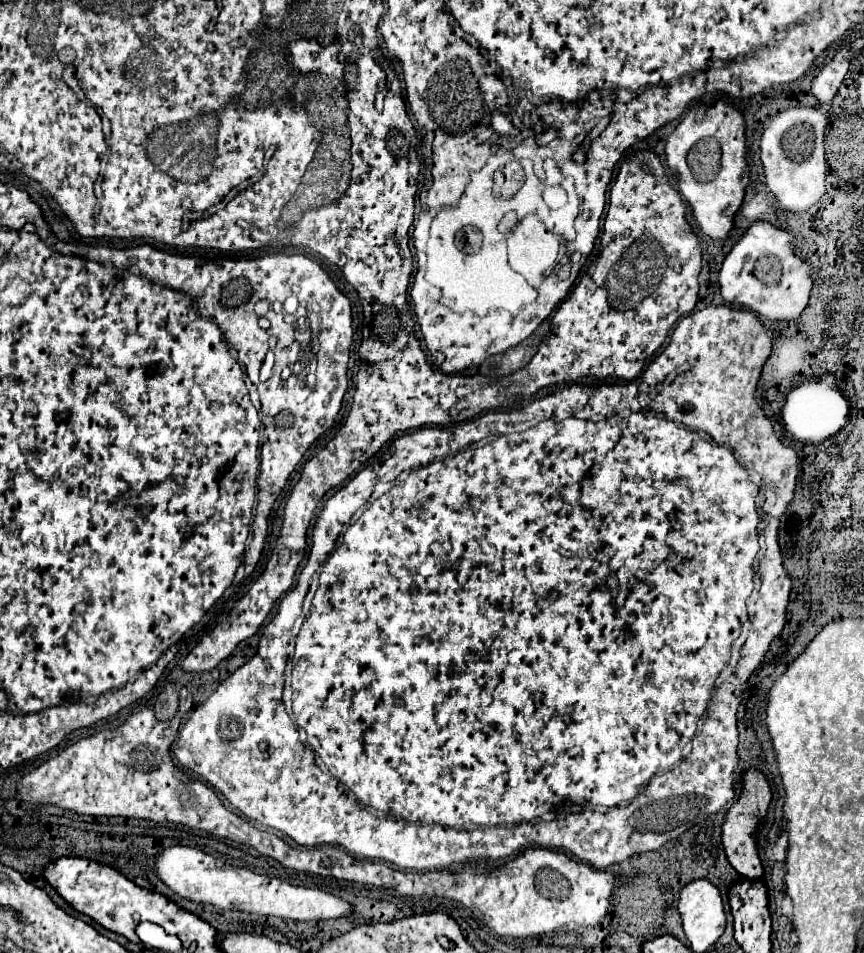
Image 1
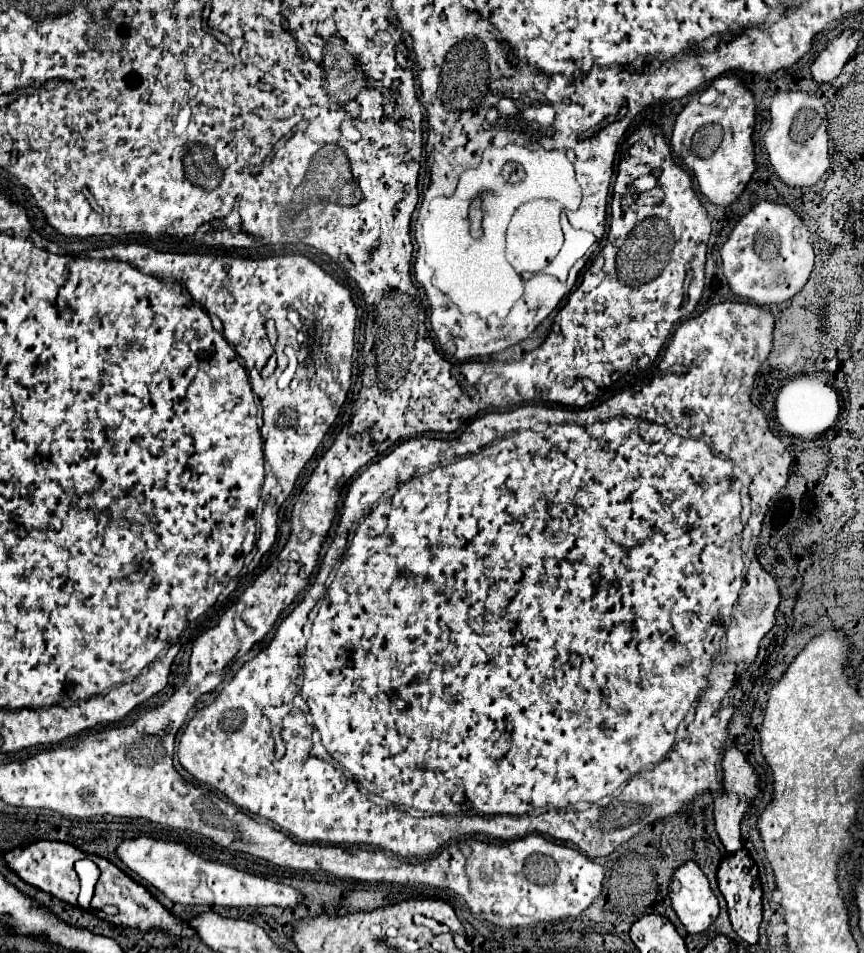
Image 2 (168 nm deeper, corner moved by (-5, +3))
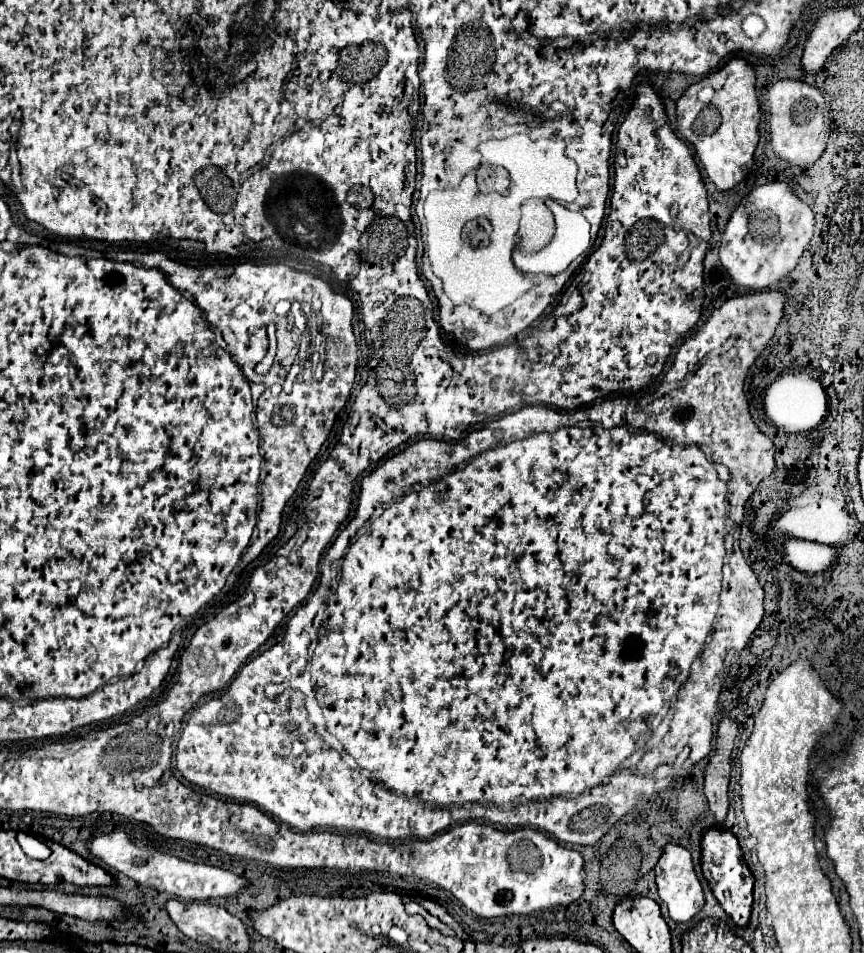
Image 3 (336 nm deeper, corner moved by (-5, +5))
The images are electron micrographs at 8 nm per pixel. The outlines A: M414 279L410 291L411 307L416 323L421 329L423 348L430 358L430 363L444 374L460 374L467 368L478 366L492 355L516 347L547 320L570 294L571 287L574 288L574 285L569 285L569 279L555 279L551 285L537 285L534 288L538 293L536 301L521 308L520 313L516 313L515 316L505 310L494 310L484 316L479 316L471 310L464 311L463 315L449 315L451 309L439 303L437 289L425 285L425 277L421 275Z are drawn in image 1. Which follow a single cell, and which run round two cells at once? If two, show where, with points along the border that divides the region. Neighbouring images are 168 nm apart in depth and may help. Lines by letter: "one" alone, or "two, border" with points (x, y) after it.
A: one

